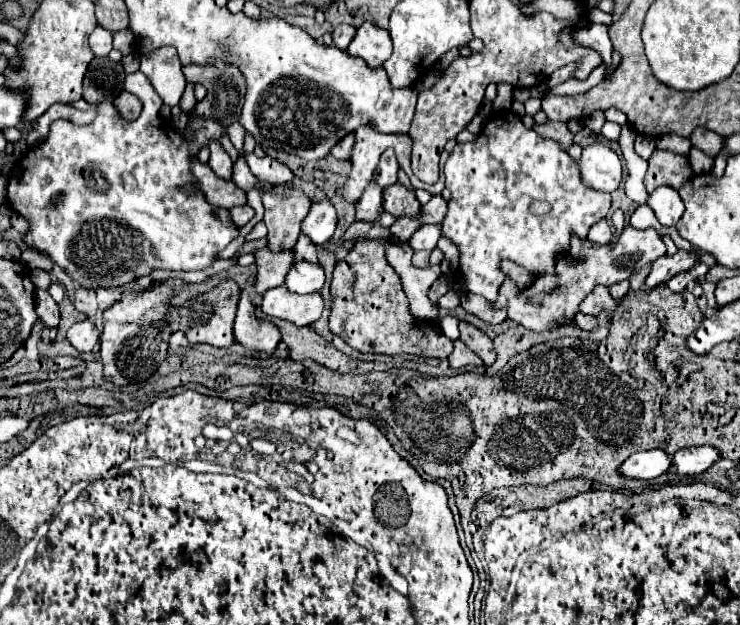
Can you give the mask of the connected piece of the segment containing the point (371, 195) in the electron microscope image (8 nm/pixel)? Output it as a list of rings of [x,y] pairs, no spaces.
[[[375,170],[372,180],[365,188],[363,196],[359,198],[359,202],[355,204],[355,220],[363,220],[363,222],[375,222],[375,218],[379,218],[381,208],[381,196],[383,196],[383,188],[379,188],[376,183],[377,170]]]

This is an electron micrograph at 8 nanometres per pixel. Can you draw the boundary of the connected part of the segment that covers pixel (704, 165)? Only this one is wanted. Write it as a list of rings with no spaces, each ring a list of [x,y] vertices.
[[[691,148],[687,158],[689,158],[689,164],[695,170],[695,174],[707,174],[713,168],[713,160],[707,154],[699,152],[697,148]]]

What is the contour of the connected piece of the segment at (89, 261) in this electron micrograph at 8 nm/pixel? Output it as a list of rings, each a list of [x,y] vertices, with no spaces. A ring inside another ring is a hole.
[[[143,72],[127,74],[125,90],[143,100],[143,112],[137,120],[129,122],[121,118],[111,102],[97,104],[97,118],[89,126],[55,120],[45,144],[29,150],[9,176],[9,206],[29,224],[27,234],[21,236],[25,246],[49,254],[51,260],[67,272],[75,288],[117,288],[131,284],[141,276],[149,276],[153,270],[203,270],[215,260],[215,254],[239,234],[237,228],[227,228],[219,222],[215,206],[205,200],[197,178],[191,174],[191,160],[201,148],[209,146],[211,140],[219,140],[225,128],[219,122],[197,118],[192,109],[188,116],[193,136],[187,138],[173,132],[171,124],[163,122],[159,116],[163,102],[157,100],[159,96]],[[187,184],[193,186],[189,194],[183,192]]]

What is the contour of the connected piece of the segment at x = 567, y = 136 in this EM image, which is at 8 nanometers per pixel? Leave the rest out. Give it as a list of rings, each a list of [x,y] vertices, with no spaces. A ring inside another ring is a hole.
[[[547,120],[545,124],[535,124],[533,130],[539,132],[539,136],[543,136],[543,138],[555,140],[563,150],[567,150],[573,144],[573,134],[569,132],[565,122],[551,122],[551,120]]]

